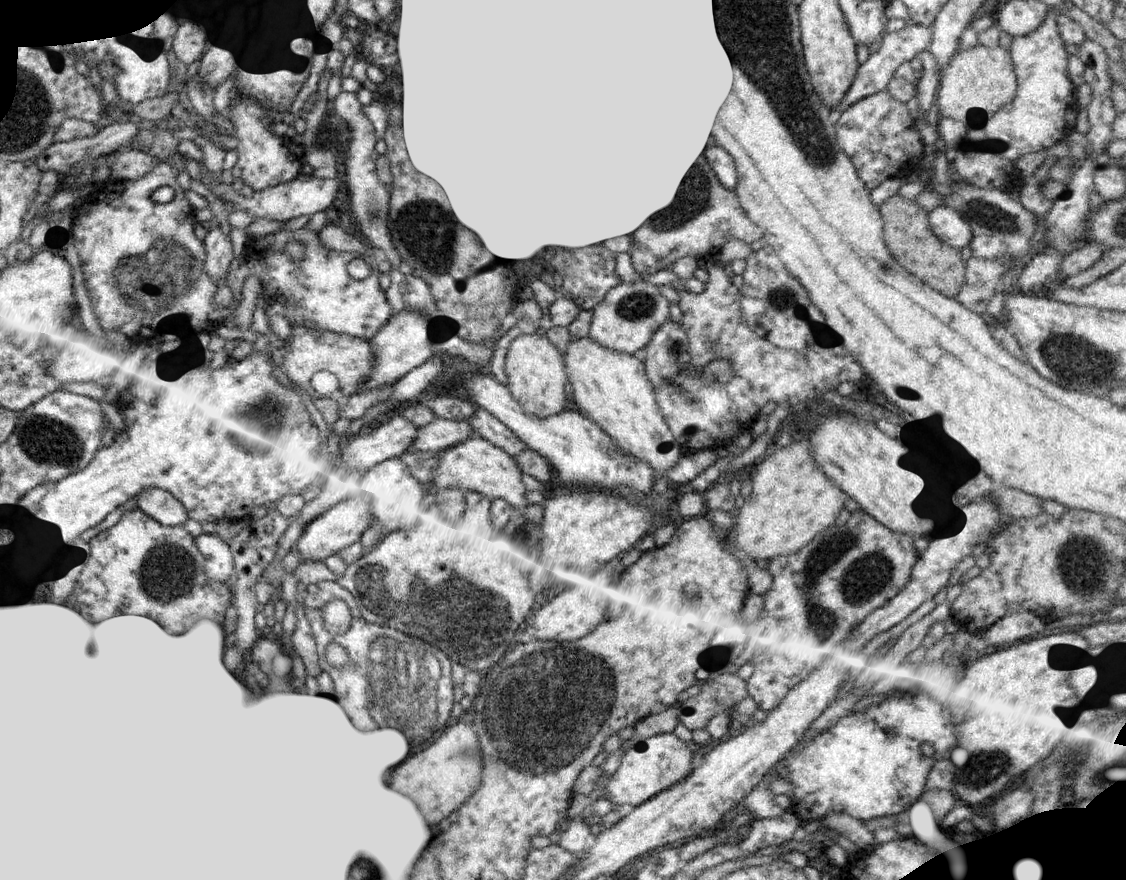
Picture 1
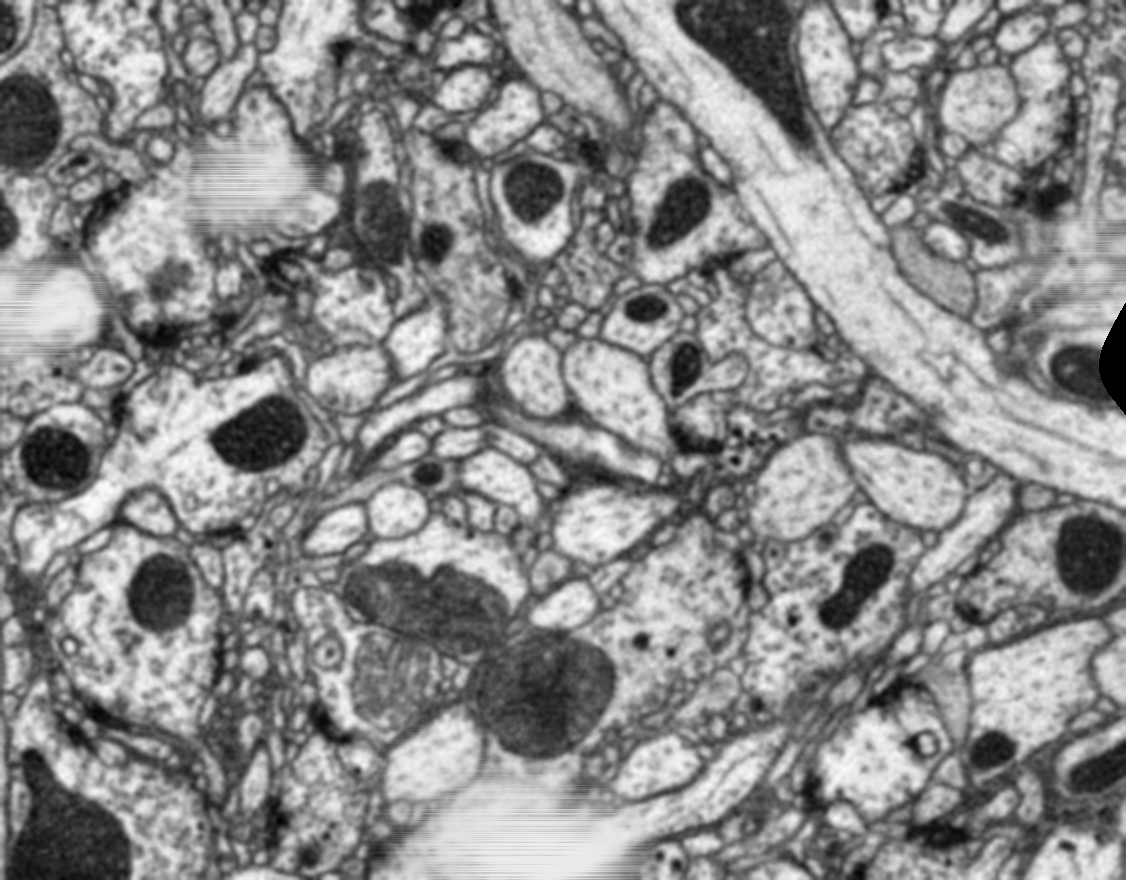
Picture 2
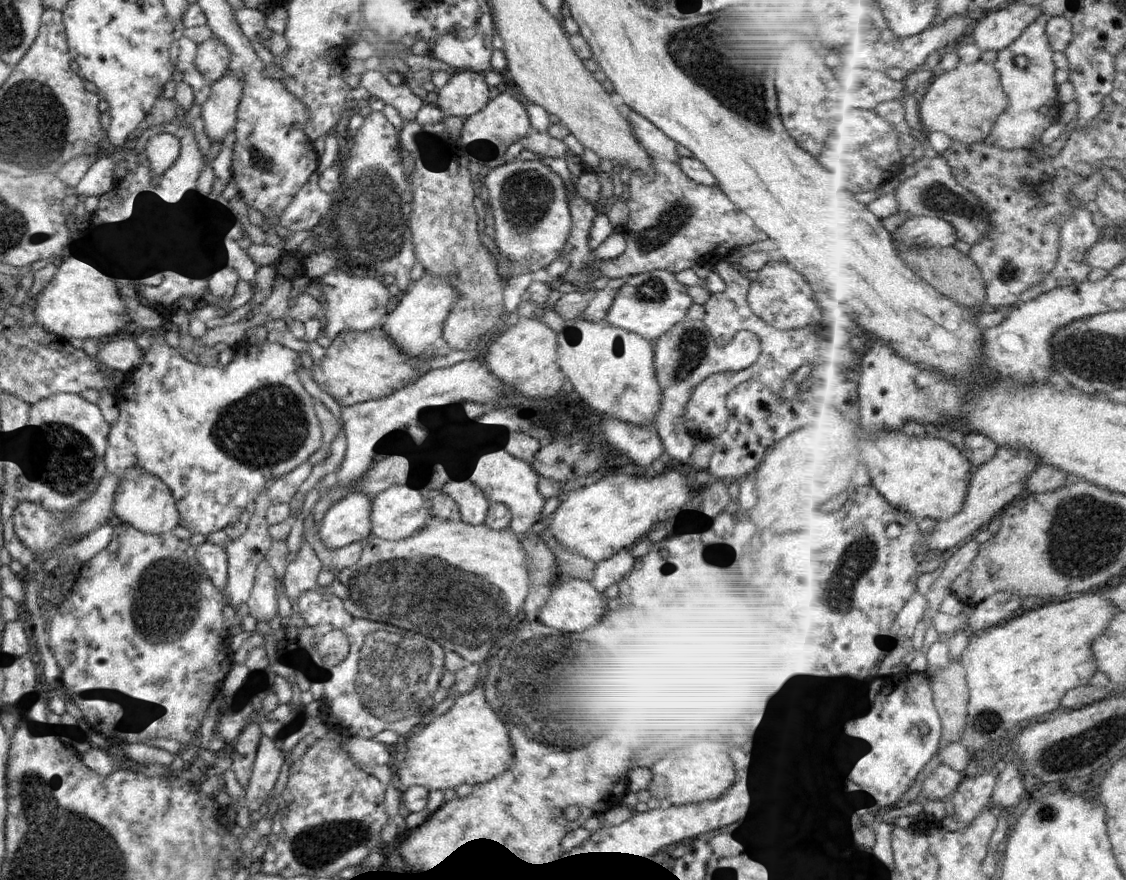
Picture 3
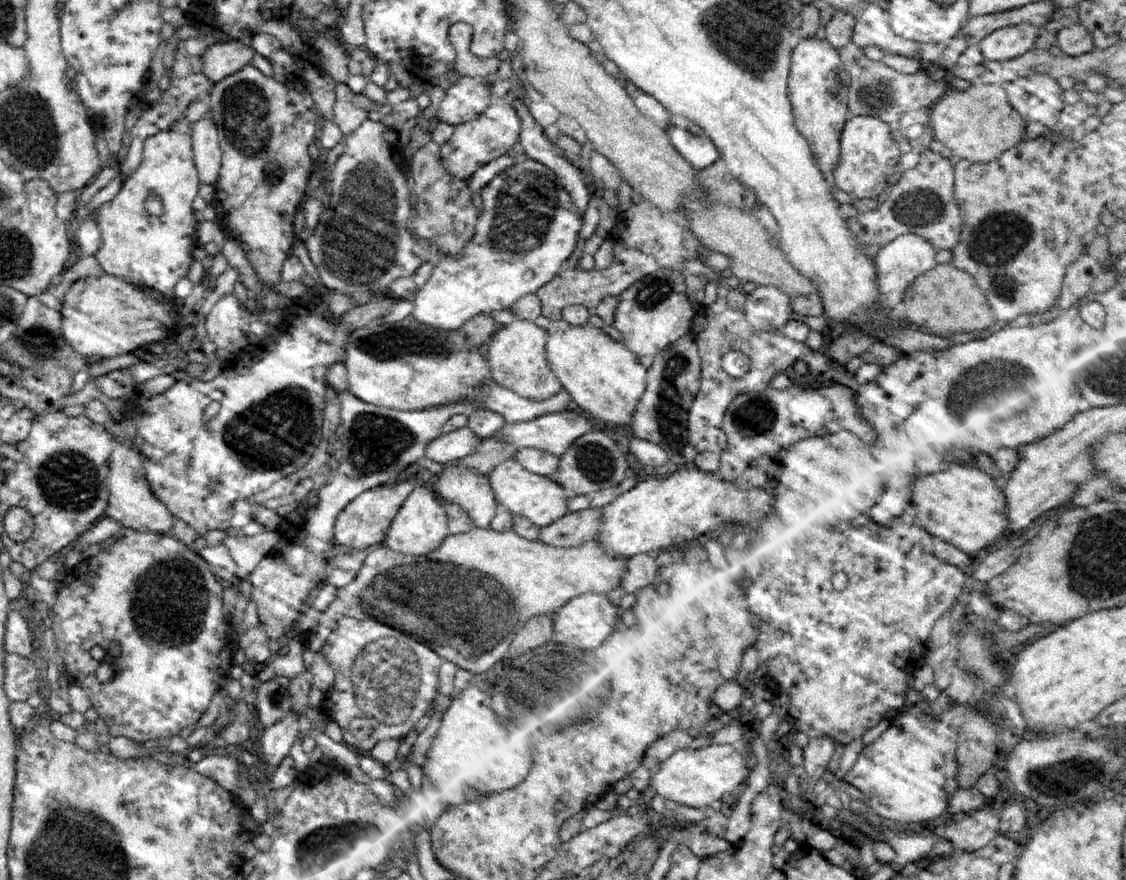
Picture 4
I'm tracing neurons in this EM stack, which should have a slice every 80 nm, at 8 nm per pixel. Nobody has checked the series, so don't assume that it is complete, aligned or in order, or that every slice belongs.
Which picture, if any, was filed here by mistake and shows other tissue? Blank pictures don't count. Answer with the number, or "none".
none

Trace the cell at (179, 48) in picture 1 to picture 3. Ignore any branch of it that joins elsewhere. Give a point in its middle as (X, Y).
(213, 58)

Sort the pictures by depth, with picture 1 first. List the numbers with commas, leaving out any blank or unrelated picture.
1, 2, 3, 4

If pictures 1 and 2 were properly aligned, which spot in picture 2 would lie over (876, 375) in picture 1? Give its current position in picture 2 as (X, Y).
(885, 382)

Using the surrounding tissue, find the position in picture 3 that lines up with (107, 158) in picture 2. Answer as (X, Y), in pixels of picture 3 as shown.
(112, 157)

